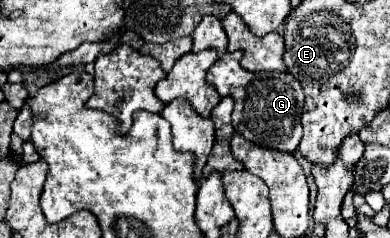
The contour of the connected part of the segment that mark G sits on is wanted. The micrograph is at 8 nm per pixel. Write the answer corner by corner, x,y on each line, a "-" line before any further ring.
224,52
208,70
208,84
212,84
220,96
232,96
236,106
232,112
232,126
246,140
282,152
294,152
300,136
300,116
304,106
304,92
300,82
288,72
248,72
240,66
242,52

